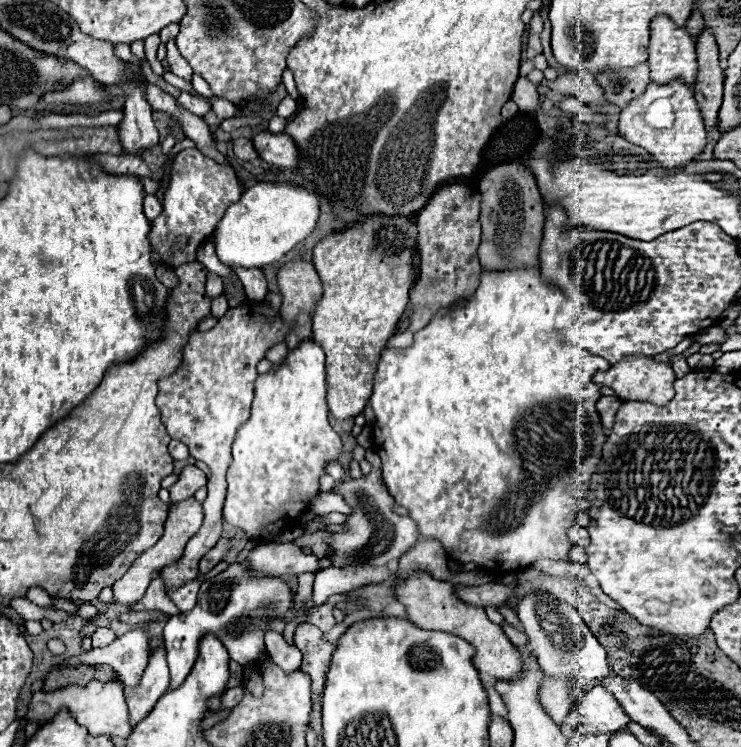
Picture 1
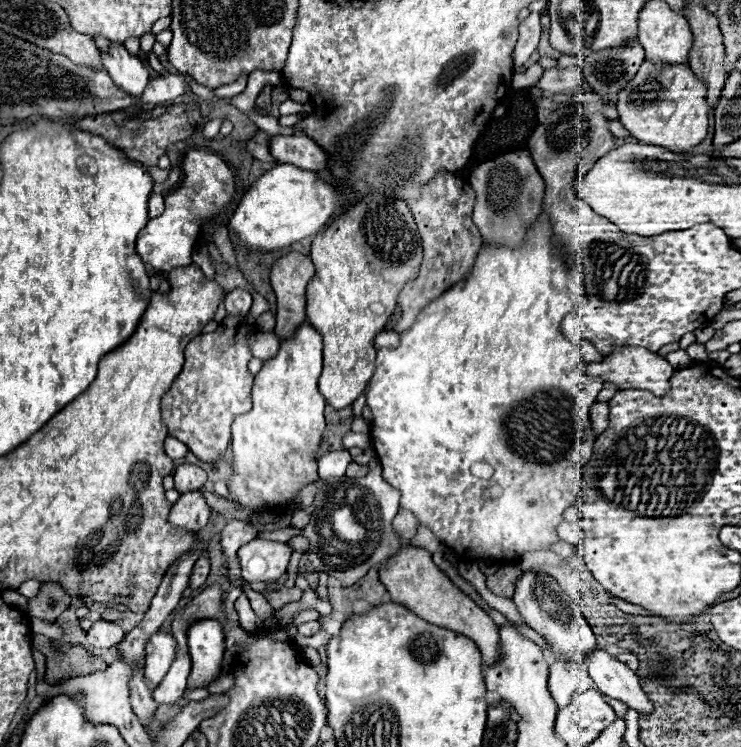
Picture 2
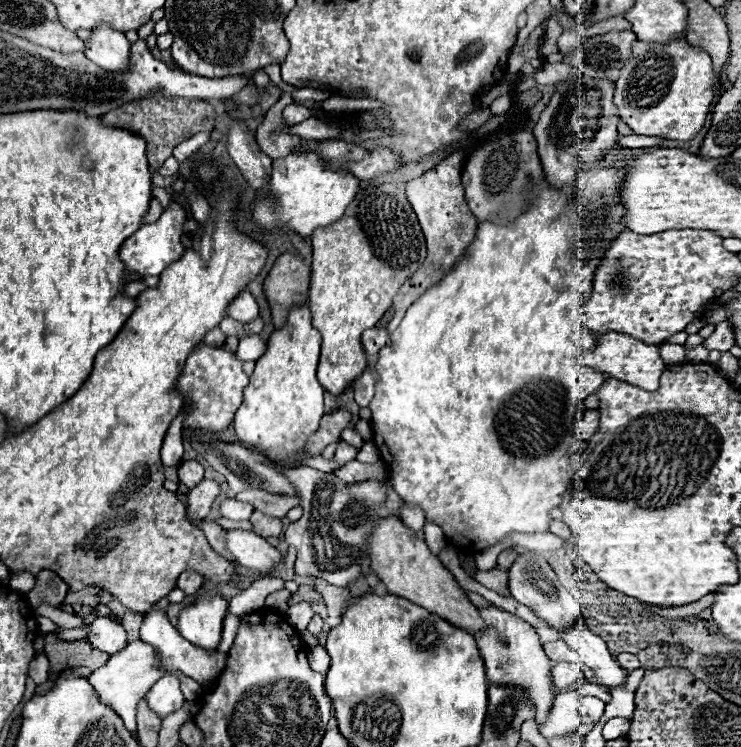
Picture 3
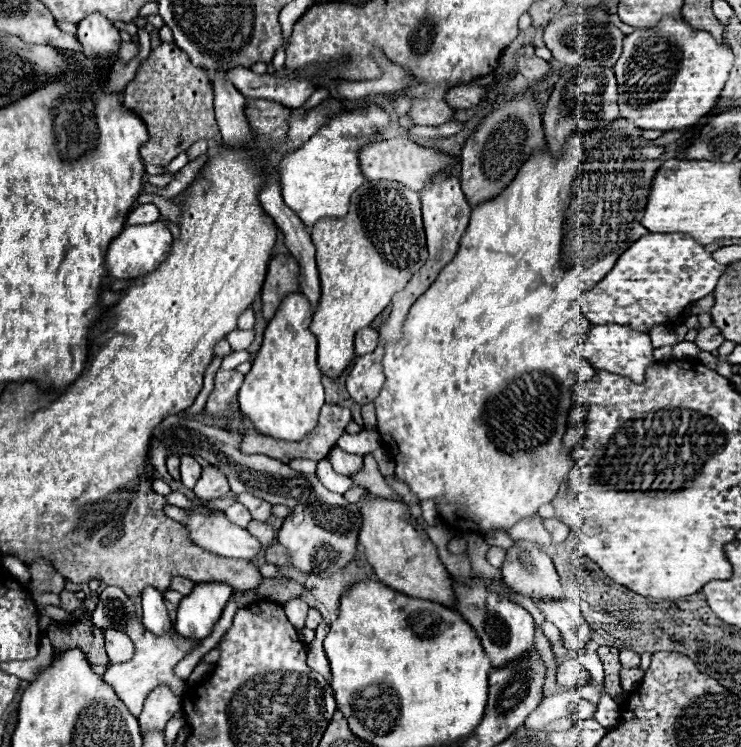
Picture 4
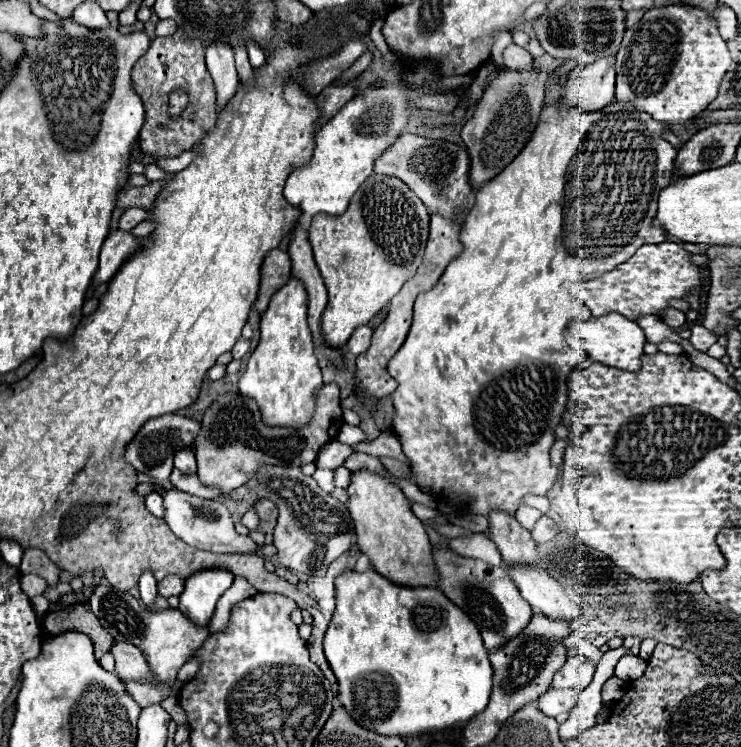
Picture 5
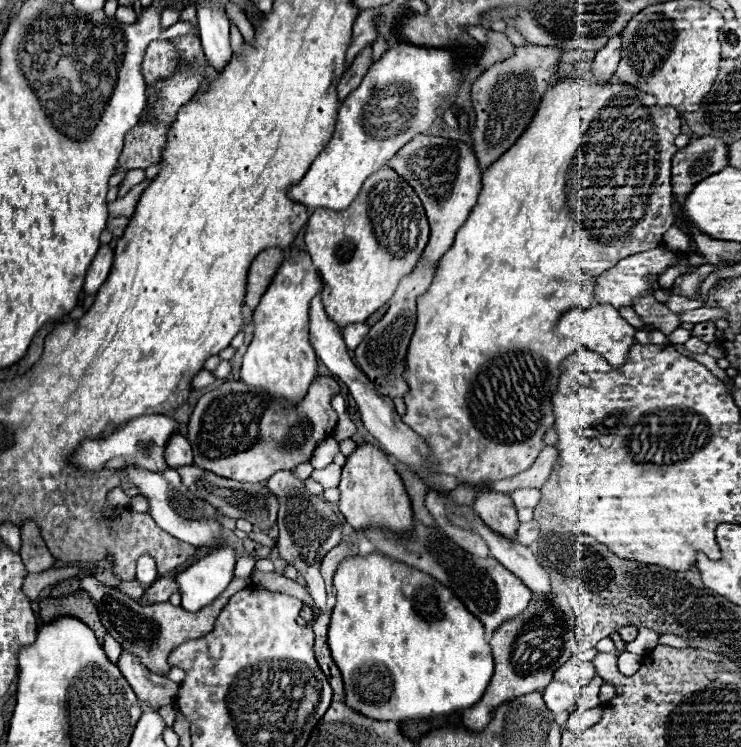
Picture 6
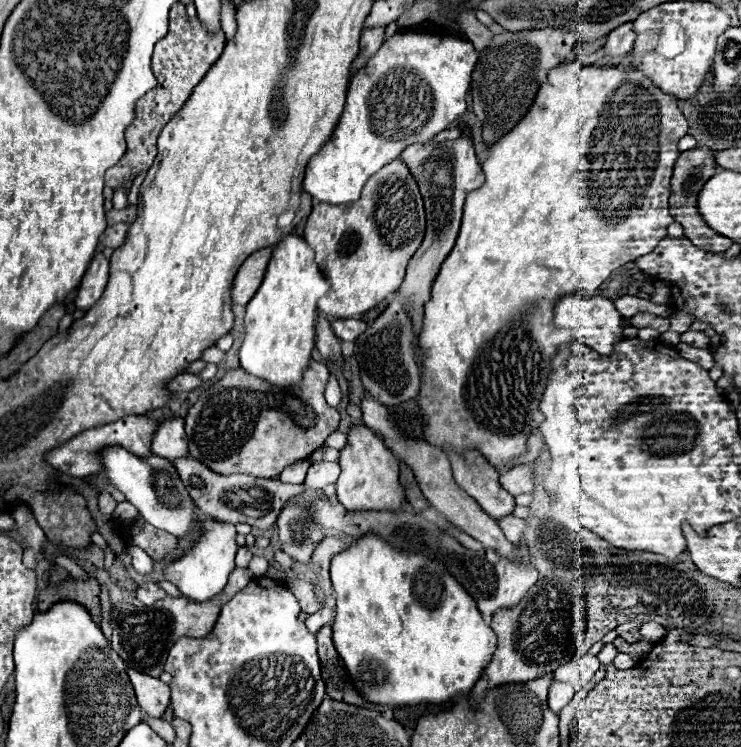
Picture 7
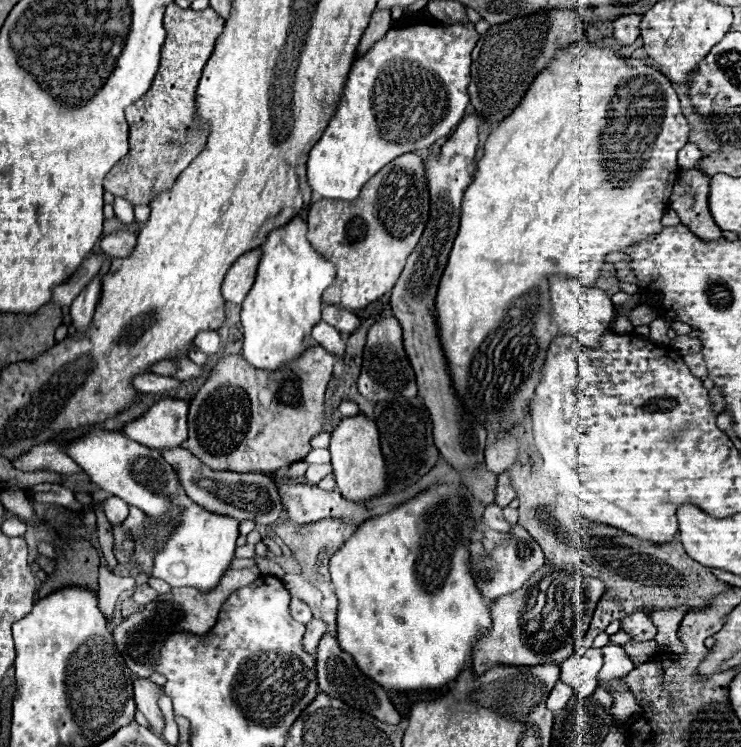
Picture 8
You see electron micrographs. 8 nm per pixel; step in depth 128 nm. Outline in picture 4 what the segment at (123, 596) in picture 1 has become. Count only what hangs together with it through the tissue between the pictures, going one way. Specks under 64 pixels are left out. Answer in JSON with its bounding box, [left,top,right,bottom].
[194,468,230,504]

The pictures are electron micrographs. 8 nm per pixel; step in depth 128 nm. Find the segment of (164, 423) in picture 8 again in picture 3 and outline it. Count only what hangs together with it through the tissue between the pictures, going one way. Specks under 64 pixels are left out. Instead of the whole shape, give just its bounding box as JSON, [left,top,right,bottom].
[178,460,204,488]

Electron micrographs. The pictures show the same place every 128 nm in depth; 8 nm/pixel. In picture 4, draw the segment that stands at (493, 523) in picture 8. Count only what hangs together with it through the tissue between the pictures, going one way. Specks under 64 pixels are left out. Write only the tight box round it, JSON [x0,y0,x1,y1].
[544,520,568,542]

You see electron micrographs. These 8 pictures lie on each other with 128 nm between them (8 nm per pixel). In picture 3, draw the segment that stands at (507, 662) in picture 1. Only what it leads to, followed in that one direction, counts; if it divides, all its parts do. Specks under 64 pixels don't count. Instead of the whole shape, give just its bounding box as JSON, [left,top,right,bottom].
[370,516,488,634]

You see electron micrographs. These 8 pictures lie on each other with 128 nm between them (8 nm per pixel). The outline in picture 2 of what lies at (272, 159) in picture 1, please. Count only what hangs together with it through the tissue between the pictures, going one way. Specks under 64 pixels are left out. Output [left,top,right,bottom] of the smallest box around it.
[270,136,326,170]

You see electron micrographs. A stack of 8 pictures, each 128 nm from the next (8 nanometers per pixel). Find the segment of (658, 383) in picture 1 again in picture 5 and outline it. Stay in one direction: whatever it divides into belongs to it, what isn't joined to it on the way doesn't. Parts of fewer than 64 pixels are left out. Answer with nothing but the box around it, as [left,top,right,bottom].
[568,314,644,372]

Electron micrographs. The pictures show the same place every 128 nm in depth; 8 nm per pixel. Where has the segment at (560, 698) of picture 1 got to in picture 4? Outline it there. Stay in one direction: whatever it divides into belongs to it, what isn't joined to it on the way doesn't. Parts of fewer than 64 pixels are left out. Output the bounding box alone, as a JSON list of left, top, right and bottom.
[556,658,588,686]

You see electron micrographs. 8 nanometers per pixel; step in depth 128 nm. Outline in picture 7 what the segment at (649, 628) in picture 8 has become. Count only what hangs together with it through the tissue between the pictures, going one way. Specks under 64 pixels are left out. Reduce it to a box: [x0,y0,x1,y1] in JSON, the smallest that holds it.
[616,622,640,644]

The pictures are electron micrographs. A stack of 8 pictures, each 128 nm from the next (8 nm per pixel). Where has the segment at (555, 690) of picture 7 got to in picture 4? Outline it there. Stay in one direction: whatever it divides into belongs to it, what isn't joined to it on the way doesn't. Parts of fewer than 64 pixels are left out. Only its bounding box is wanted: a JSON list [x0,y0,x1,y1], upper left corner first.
[526,690,596,730]

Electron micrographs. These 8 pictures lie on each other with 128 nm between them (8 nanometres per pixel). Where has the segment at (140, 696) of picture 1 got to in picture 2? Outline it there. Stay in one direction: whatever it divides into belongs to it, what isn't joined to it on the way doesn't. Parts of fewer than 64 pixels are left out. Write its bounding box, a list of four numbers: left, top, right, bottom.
[144,632,176,690]

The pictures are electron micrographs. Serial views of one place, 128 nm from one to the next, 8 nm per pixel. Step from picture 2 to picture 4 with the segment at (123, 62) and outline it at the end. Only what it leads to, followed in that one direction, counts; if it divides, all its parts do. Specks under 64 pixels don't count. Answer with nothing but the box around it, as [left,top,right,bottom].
[76,12,122,60]

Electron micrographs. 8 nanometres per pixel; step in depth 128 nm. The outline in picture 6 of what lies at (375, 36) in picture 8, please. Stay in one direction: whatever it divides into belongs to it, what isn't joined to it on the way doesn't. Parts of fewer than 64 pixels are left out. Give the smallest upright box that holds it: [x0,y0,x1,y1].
[336,46,372,102]

